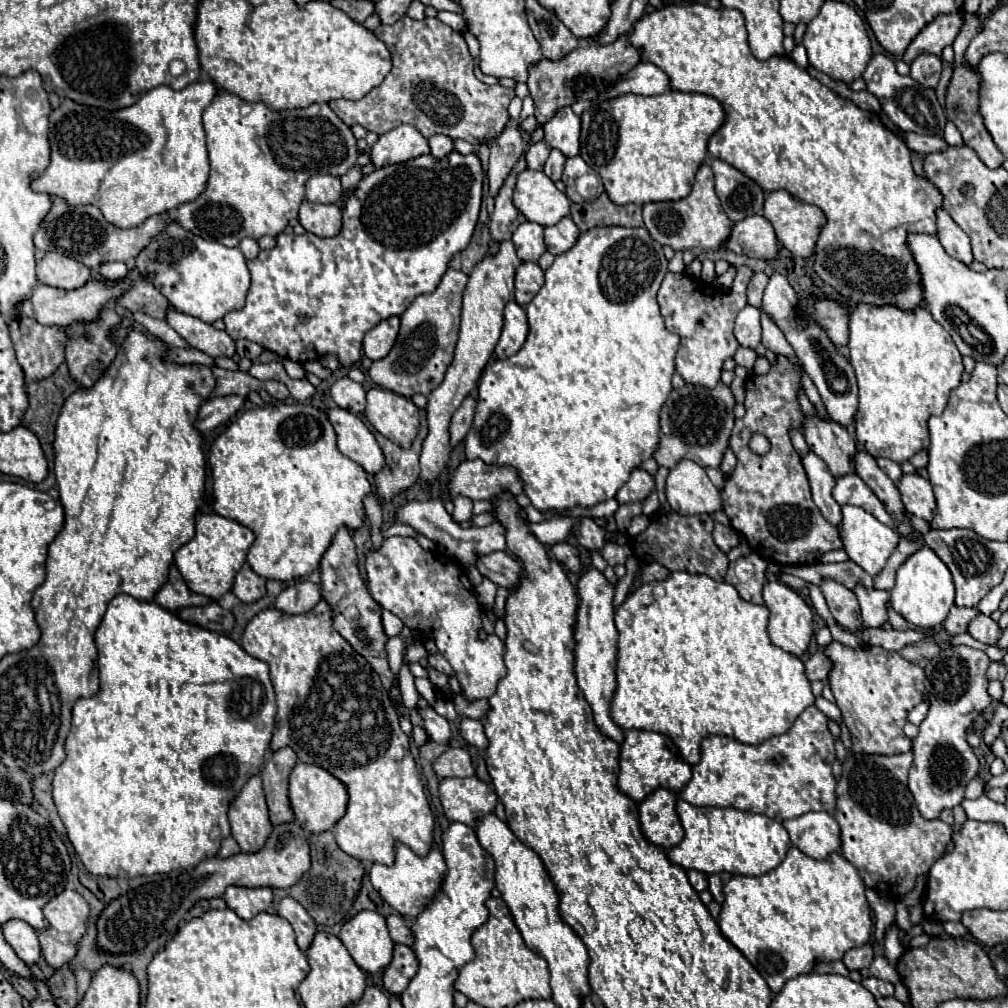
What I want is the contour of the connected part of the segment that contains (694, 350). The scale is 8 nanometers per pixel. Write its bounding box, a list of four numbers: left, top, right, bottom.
[658,267,754,389]

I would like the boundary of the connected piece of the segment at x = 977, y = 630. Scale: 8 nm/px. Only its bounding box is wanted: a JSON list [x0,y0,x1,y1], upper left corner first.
[968,615,1002,645]

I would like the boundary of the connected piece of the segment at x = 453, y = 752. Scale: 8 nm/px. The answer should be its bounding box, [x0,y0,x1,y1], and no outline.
[434,749,474,779]

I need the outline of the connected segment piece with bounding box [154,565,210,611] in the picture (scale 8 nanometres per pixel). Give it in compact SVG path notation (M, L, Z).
M174 565L170 567L168 581L160 587L160 591L154 597L154 603L158 603L160 607L164 607L168 611L176 611L176 609L192 607L192 605L206 605L208 601L210 599L206 599L204 595L196 595L196 593L188 591L180 571Z

